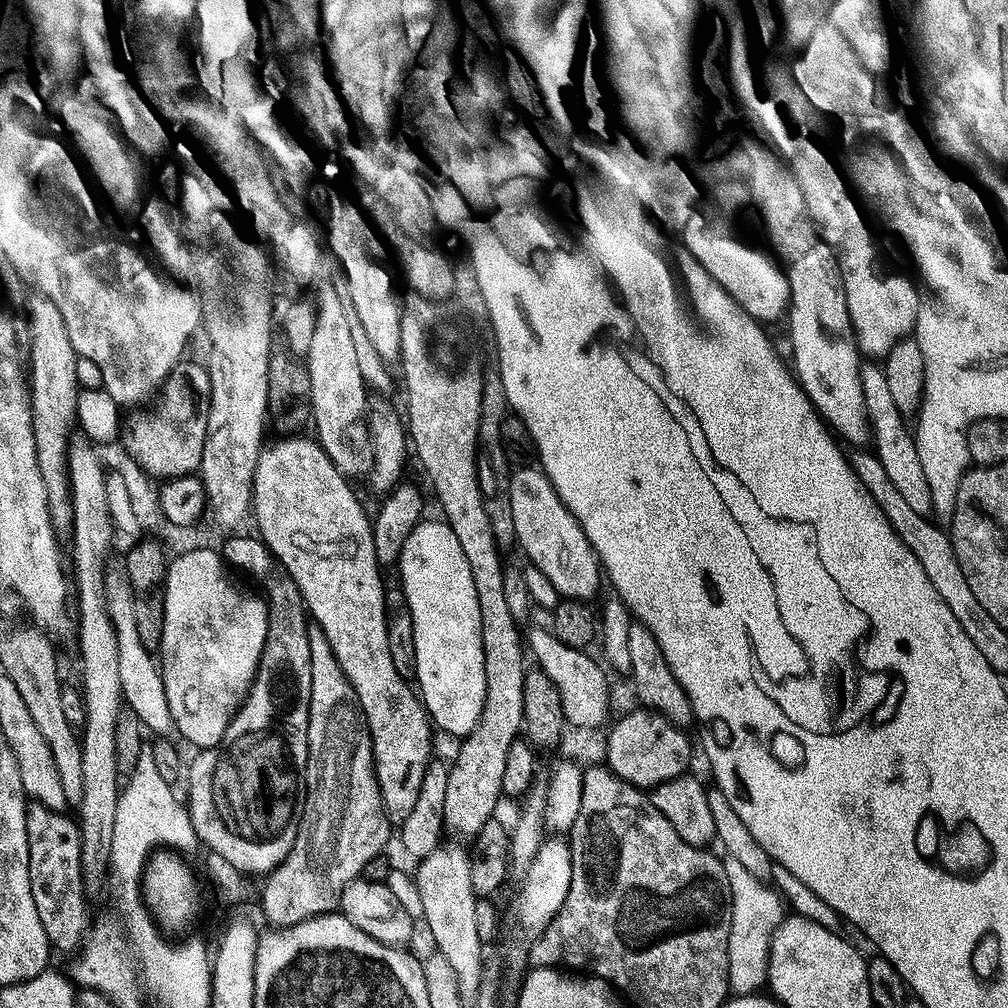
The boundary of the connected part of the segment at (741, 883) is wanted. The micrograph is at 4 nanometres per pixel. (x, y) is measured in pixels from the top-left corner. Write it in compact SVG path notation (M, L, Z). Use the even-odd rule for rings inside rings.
M734 858L724 860L726 882L732 895L730 918L730 942L728 943L728 991L732 996L755 996L760 987L768 984L768 955L772 949L772 937L780 928L786 915L785 905L776 888L754 878Z

